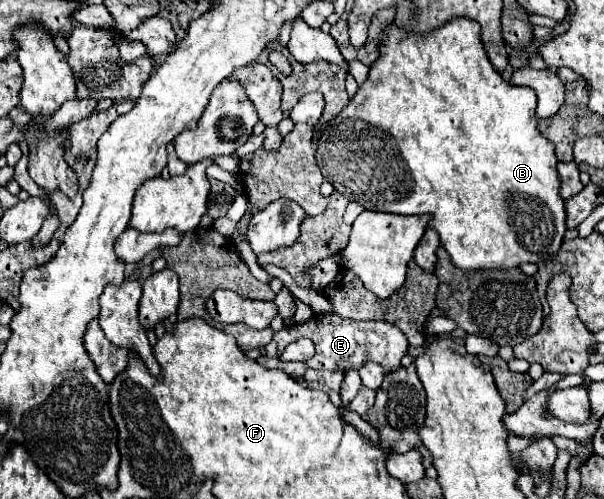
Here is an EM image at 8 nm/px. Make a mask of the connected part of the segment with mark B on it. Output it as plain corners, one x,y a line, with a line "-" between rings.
452,18
444,26
434,28
426,34
416,34
396,26
394,22
384,30
382,40
378,42
378,58
370,66
366,82
358,88
356,96
348,106
330,122
330,126
320,134
316,148
316,162
322,170
324,180
328,180
336,192
342,192
350,202
362,204
366,210
374,212
394,212
394,214
432,214
430,226
438,232
442,246
452,258
452,264
462,270
482,270
482,268
512,268
522,262
544,262
552,258
564,240
566,232
566,212
564,200
560,198
560,180
556,174
556,156
552,142
548,142
538,132
536,122
536,94
532,88
522,88
506,82
500,72
492,66
482,38
480,24
470,18

